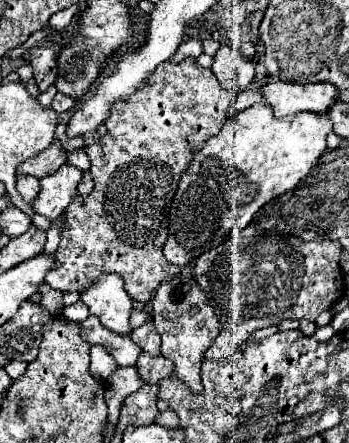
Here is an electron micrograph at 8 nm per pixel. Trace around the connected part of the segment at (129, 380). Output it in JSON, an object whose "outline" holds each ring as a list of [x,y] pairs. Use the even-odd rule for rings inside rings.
{"outline":[[[134,366],[128,368],[116,368],[116,372],[110,376],[106,384],[106,406],[108,406],[108,422],[118,424],[118,412],[122,400],[136,392],[142,386],[142,380],[138,380],[138,372]]]}

